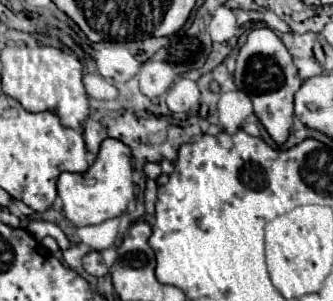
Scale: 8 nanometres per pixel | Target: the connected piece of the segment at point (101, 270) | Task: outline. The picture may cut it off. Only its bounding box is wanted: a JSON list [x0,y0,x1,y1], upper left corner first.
[82,251,108,277]

